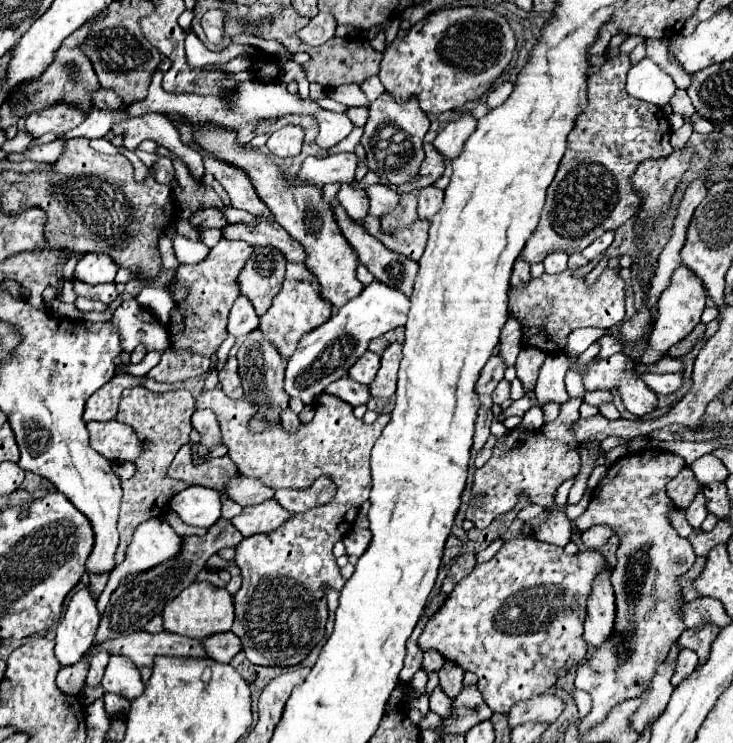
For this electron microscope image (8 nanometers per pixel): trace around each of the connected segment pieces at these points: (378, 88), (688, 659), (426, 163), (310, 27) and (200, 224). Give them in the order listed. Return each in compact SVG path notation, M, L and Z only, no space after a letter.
M371 76L369 80L365 80L365 82L361 84L361 90L365 92L365 96L367 96L369 100L375 100L385 88L383 88L383 82L379 80L379 76Z
M681 648L679 660L677 660L677 666L675 666L675 674L673 674L673 686L677 686L685 676L689 676L689 672L693 672L693 668L697 664L699 664L699 656L689 648Z
M425 144L423 148L425 148L425 160L423 160L421 172L419 172L421 178L419 178L419 180L415 178L413 182L409 182L409 184L405 184L405 186L391 186L393 190L397 190L397 192L409 192L409 190L413 190L413 188L431 186L431 184L443 174L447 160L437 152L437 148L435 148L433 144Z
M319 12L315 18L311 18L311 22L305 28L301 28L297 32L297 36L309 46L321 46L329 38L333 38L335 28L337 28L335 18L327 12Z
M209 208L209 210L197 210L189 218L189 222L191 222L193 228L219 228L219 230L227 224L225 216L219 210L213 210L213 208Z

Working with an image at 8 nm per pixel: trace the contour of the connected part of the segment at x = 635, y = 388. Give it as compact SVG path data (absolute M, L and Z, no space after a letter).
M609 356L597 364L587 364L589 374L583 376L585 390L619 390L625 408L643 416L657 408L657 394L653 394L635 374L633 364L629 364L627 356Z

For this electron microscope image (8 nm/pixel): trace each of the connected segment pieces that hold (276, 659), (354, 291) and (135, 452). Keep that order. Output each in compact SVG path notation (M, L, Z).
M217 388L201 392L195 406L197 410L211 408L215 412L223 442L229 448L227 454L237 464L239 474L259 478L269 488L307 488L319 476L329 476L339 486L329 504L295 514L275 532L243 538L235 548L235 564L241 568L243 584L235 596L237 610L231 630L241 638L249 662L259 666L295 666L323 640L327 622L323 584L329 584L337 592L345 584L333 556L333 544L345 536L361 504L369 500L369 454L383 426L389 422L389 414L379 416L373 424L365 424L353 416L351 404L323 392L315 402L313 420L301 424L295 436L289 436L281 432L281 424L253 434L247 422L255 414L255 408L247 400L227 398Z
M193 124L193 130L199 146L203 146L205 150L209 150L221 160L239 166L249 174L259 198L267 204L267 208L275 216L275 222L281 224L305 248L305 254L307 254L305 266L309 268L311 274L317 276L323 300L329 300L333 306L339 308L341 304L349 302L353 296L357 296L363 290L363 284L355 276L355 268L359 264L357 254L353 252L353 248L349 248L349 242L341 236L341 230L337 228L333 212L323 202L321 198L323 194L317 186L303 184L303 182L299 184L297 180L293 184L287 184L287 178L281 176L277 166L265 154L251 150L247 146L239 146L235 142L235 132L231 130L225 130L219 126L199 128L195 124Z
M117 420L87 422L87 430L93 450L103 454L109 462L135 462L143 452L143 440L133 428Z

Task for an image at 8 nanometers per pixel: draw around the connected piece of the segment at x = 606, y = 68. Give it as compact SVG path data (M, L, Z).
M617 54L615 58L607 60L599 72L593 72L589 76L589 104L583 110L583 114L577 118L573 132L569 132L567 150L559 164L557 176L549 186L541 220L535 232L529 236L525 250L521 252L521 258L527 260L529 264L539 264L545 260L547 254L559 250L567 254L581 252L603 232L617 230L619 226L623 226L629 218L633 218L633 214L639 208L639 196L635 196L633 186L629 182L637 164L647 158L663 158L673 152L669 144L671 124L665 112L655 104L645 104L643 100L637 100L625 92L625 76L629 68L631 68L629 56Z

